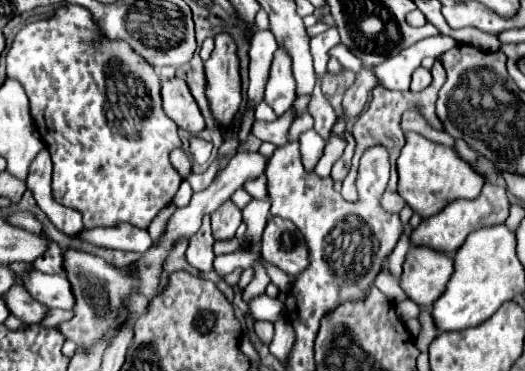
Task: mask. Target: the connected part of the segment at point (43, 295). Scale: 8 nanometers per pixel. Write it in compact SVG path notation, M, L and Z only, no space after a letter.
M30 270L22 274L20 282L30 292L30 296L40 304L44 304L46 308L64 308L64 310L74 308L68 280L64 280L64 276L60 274L42 274L42 272Z

